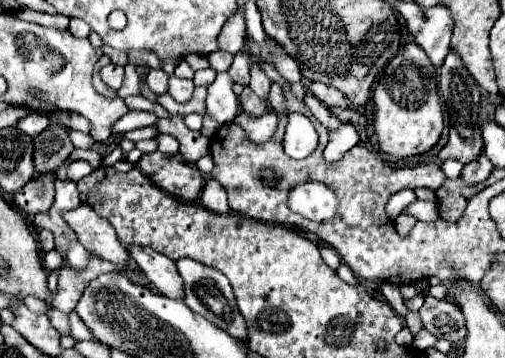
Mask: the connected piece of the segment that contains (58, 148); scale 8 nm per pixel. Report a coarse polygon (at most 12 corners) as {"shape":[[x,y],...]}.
{"shape":[[64,127],[34,137],[38,173],[56,171],[74,145]]}

